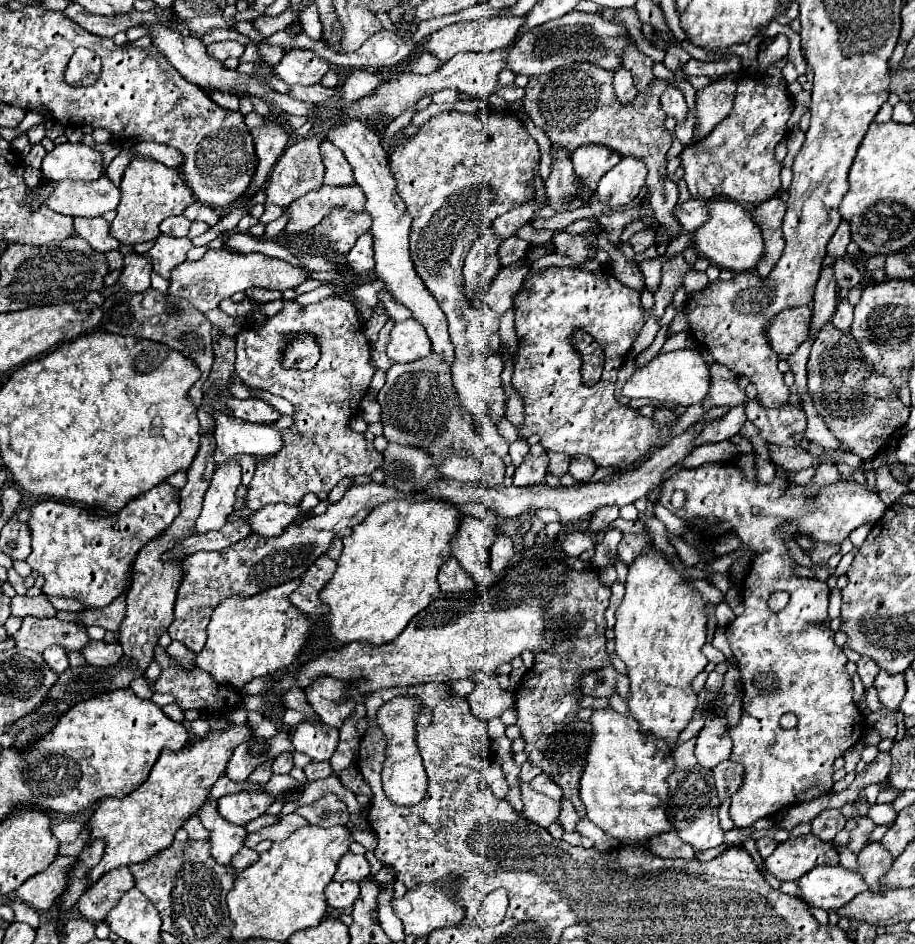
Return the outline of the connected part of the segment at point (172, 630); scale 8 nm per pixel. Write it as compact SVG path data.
M384 482L354 484L348 488L342 500L330 504L322 516L310 516L300 526L290 524L280 536L266 538L260 534L248 534L244 540L236 542L234 546L228 546L226 550L190 554L190 558L184 558L180 562L182 580L180 590L176 594L174 620L168 628L170 637L172 640L184 642L192 652L202 650L206 642L206 626L218 602L222 602L230 594L252 596L266 588L300 578L308 570L310 562L314 562L314 558L326 552L334 536L348 534L358 522L362 522L374 510L374 506L404 498L406 494L402 494L392 486L386 486Z

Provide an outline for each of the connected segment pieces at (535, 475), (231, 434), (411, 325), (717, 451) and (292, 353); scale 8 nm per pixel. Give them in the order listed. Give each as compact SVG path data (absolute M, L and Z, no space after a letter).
M528 454L524 458L524 462L516 468L514 472L514 484L516 486L532 486L532 484L540 484L546 476L546 466L548 466L548 456L532 456Z
M214 412L214 464L224 464L234 454L250 454L250 456L268 456L282 448L282 436L278 430L272 430L264 424L246 422L232 414Z
M410 318L392 328L390 344L388 344L390 360L414 362L414 360L426 358L430 352L432 352L430 338L426 336L426 330L418 320Z
M730 440L710 442L710 444L698 446L692 454L688 454L680 462L680 466L682 468L696 468L696 466L702 466L706 462L728 462L728 460L734 460L736 456L738 456L738 450Z
M310 336L294 338L284 354L284 366L286 368L300 368L300 370L312 370L312 366L318 362L318 344Z

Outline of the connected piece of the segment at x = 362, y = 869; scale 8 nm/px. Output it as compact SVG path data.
M348 852L338 862L338 870L334 874L334 880L338 880L338 882L344 882L344 880L360 882L366 876L370 876L370 862L364 856L356 856L356 854Z

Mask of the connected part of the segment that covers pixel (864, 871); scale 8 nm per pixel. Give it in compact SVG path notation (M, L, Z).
M870 842L858 854L858 872L862 874L864 882L870 886L872 892L882 890L882 878L894 864L894 856L884 848L882 842Z

